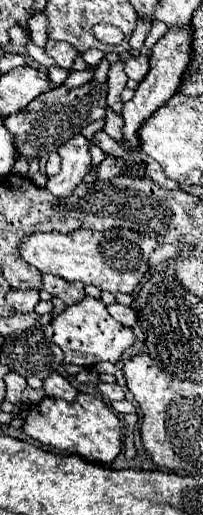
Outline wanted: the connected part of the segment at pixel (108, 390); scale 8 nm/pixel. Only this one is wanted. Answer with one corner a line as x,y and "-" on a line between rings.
98,383
98,389
100,393
110,399
110,401
118,401
118,399
124,399
124,391
120,389
118,383

